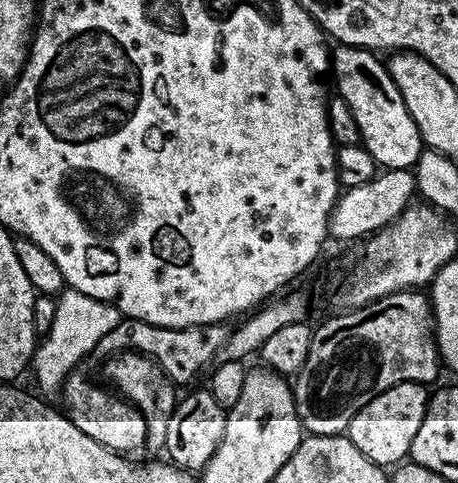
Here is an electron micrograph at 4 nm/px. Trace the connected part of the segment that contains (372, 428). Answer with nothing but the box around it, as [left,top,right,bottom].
[346,381,429,466]

